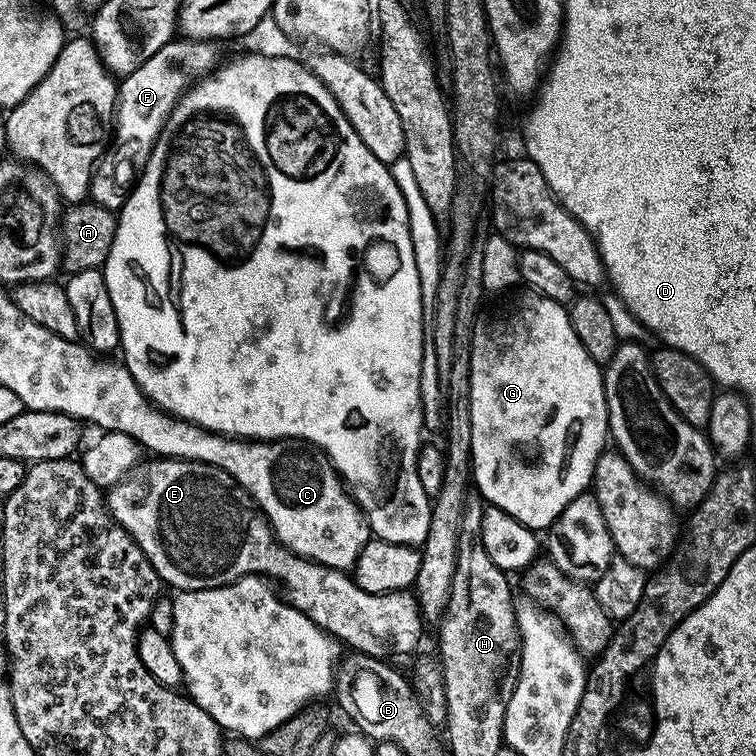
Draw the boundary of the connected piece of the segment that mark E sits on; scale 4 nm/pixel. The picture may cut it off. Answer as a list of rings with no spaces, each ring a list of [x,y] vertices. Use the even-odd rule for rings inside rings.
[[[152,458],[147,462],[141,463],[139,467],[128,473],[124,479],[119,480],[112,488],[107,489],[106,503],[112,517],[124,527],[130,534],[130,538],[134,538],[134,542],[142,550],[142,554],[146,554],[146,558],[150,562],[150,566],[154,566],[154,570],[160,576],[161,581],[165,585],[168,584],[175,590],[180,592],[193,592],[194,590],[206,590],[207,588],[217,588],[218,586],[226,586],[233,584],[235,580],[241,580],[243,576],[262,576],[269,581],[275,582],[282,589],[282,595],[289,604],[294,605],[302,614],[306,614],[306,618],[311,620],[323,628],[329,636],[335,636],[341,645],[347,646],[352,640],[352,631],[360,632],[360,644],[362,652],[367,656],[375,656],[377,658],[392,658],[388,656],[404,656],[407,652],[412,652],[420,644],[420,624],[422,625],[422,617],[420,614],[420,605],[411,591],[402,592],[383,592],[382,594],[370,594],[366,590],[362,590],[355,584],[353,577],[348,572],[339,572],[333,568],[327,568],[321,564],[316,564],[312,560],[304,560],[298,554],[294,554],[290,549],[285,548],[272,532],[272,528],[268,525],[268,521],[264,519],[263,512],[252,503],[252,497],[248,495],[246,489],[234,478],[230,478],[230,474],[226,474],[226,470],[222,470],[218,466],[210,466],[202,462],[194,462],[193,460],[169,460],[167,458]]]

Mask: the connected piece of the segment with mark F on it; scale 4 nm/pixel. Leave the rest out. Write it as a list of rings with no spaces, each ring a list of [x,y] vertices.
[[[173,38],[158,54],[146,58],[138,70],[123,77],[118,84],[118,103],[116,106],[116,123],[114,125],[114,147],[101,159],[97,169],[92,173],[92,187],[90,189],[91,203],[100,204],[103,208],[119,210],[141,171],[142,165],[152,153],[152,146],[168,123],[169,116],[176,109],[186,89],[193,82],[209,75],[217,67],[215,43],[207,40],[189,40],[187,38]]]

